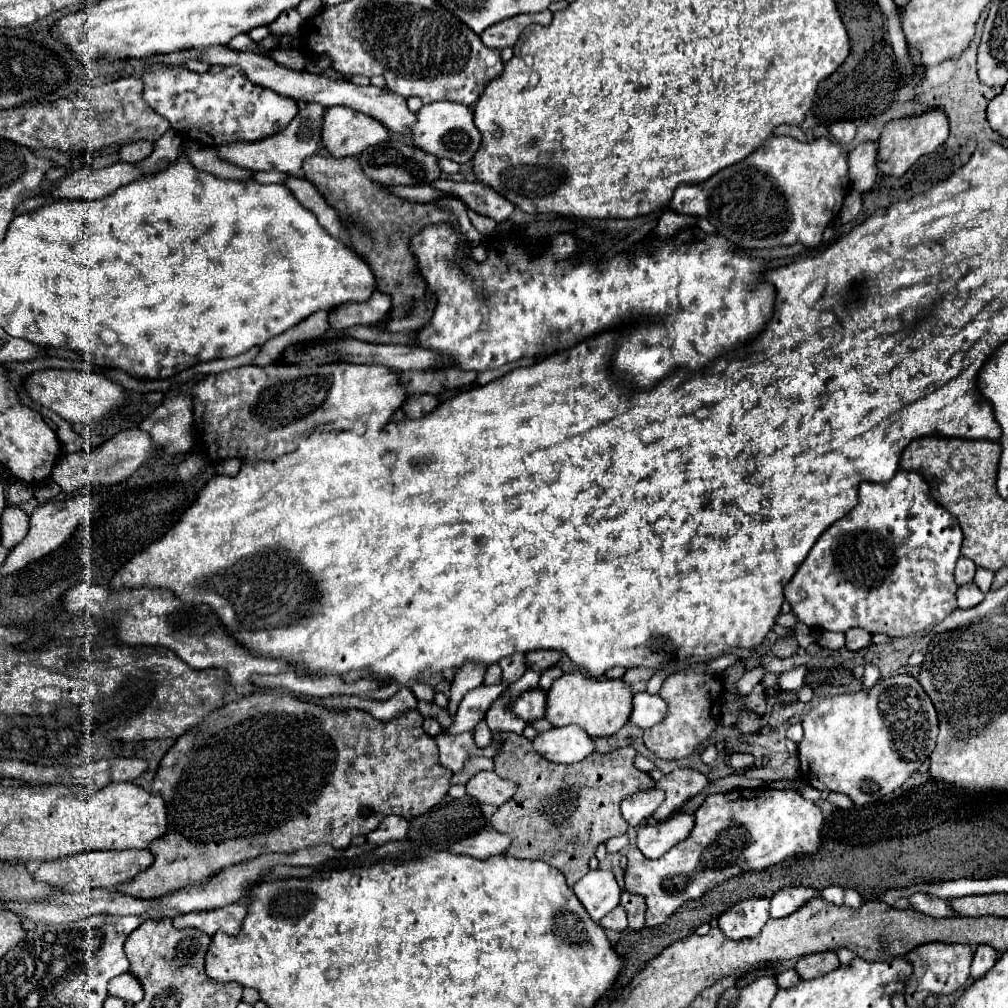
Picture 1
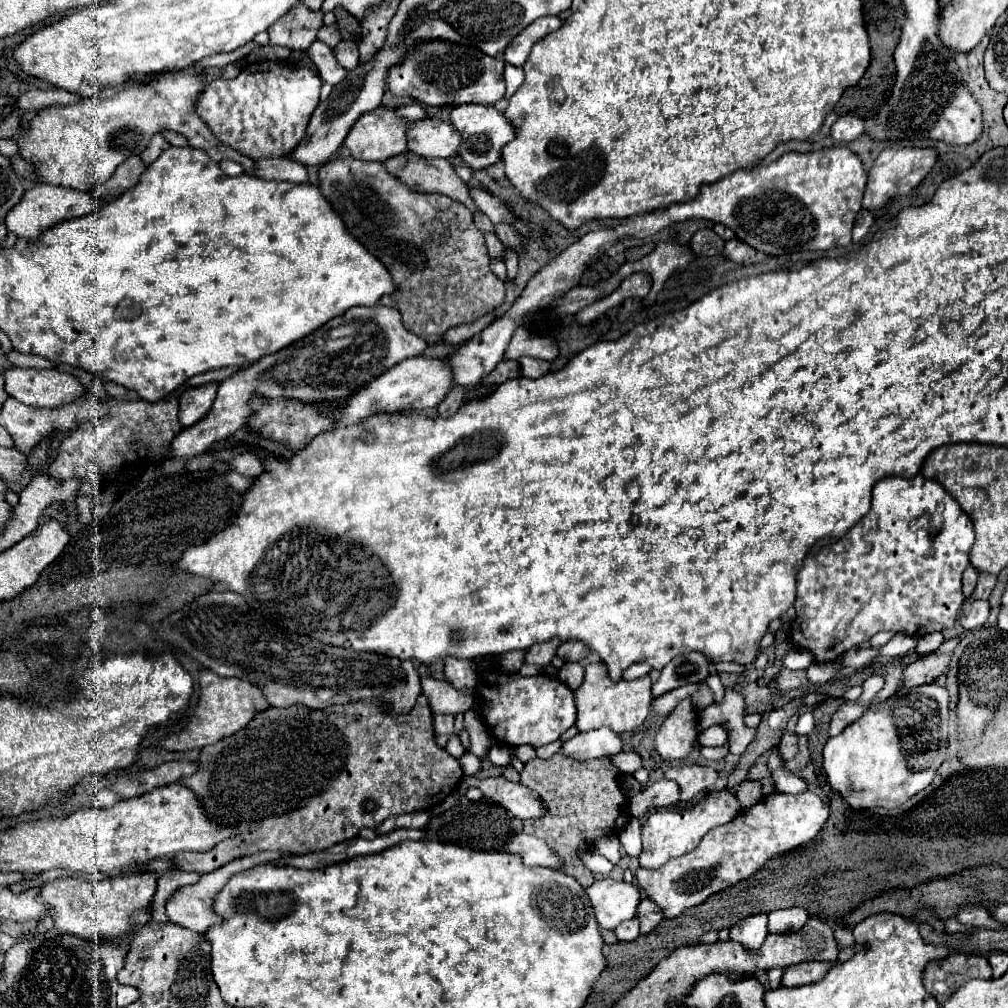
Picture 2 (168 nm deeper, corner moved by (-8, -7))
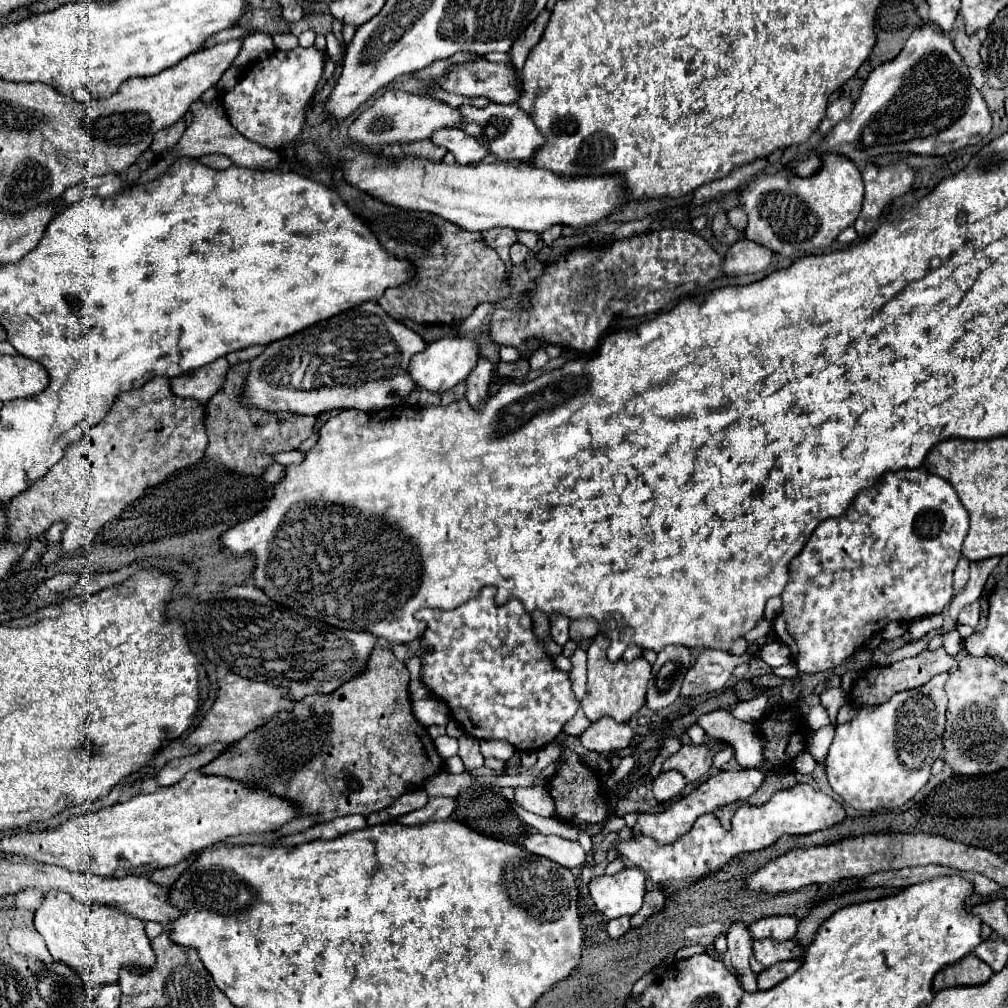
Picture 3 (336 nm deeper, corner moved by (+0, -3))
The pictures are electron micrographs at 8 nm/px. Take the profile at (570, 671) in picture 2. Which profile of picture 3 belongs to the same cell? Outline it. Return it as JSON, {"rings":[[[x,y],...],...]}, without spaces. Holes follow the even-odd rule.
{"rings":[[[578,647],[574,655],[570,657],[570,661],[572,661],[572,669],[568,671],[568,677],[572,683],[572,691],[576,699],[580,701],[586,695],[586,651],[584,647]]]}

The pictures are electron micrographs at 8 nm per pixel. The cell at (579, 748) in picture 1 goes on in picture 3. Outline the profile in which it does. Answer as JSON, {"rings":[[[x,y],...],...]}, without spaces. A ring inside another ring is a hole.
{"rings":[[[602,717],[602,719],[590,723],[590,727],[582,735],[578,735],[578,739],[580,739],[582,747],[586,747],[588,751],[610,753],[610,751],[626,749],[634,735],[636,735],[634,729],[628,727],[626,723],[622,725],[610,717]]]}

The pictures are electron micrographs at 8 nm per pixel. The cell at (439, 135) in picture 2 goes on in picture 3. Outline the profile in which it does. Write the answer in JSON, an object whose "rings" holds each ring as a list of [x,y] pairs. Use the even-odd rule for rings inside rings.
{"rings":[[[460,127],[438,129],[430,139],[434,141],[434,145],[448,149],[456,157],[456,161],[462,165],[478,163],[488,155],[488,149],[482,143],[478,143],[474,137],[466,135]]]}

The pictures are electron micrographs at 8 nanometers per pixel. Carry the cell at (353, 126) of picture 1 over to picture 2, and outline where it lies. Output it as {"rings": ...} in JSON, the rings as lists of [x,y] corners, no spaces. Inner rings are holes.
{"rings":[[[412,103],[412,105],[402,105],[402,107],[380,107],[372,113],[362,115],[352,131],[348,133],[344,145],[350,149],[350,155],[354,159],[364,159],[364,161],[386,161],[388,157],[400,155],[408,151],[408,141],[406,141],[406,133],[408,127],[416,121],[426,119],[426,109],[420,103]]]}

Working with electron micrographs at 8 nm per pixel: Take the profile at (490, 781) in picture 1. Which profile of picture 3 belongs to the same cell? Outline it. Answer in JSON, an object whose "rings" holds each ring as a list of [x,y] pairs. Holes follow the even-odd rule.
{"rings":[[[514,787],[514,801],[530,813],[554,817],[554,801],[546,787]]]}

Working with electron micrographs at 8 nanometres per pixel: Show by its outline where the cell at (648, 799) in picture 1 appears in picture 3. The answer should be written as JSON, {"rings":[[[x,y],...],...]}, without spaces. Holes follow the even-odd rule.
{"rings":[[[662,771],[652,781],[652,793],[660,803],[674,799],[674,795],[680,795],[684,787],[686,779],[678,771]]]}

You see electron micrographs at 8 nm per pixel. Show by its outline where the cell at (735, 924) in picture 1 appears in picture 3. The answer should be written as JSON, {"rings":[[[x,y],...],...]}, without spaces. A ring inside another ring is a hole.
{"rings":[[[736,921],[730,925],[726,939],[728,939],[728,957],[734,971],[738,973],[742,987],[746,991],[756,991],[756,975],[750,971],[748,965],[752,953],[752,941],[754,941],[750,935],[750,927],[742,921]]]}

